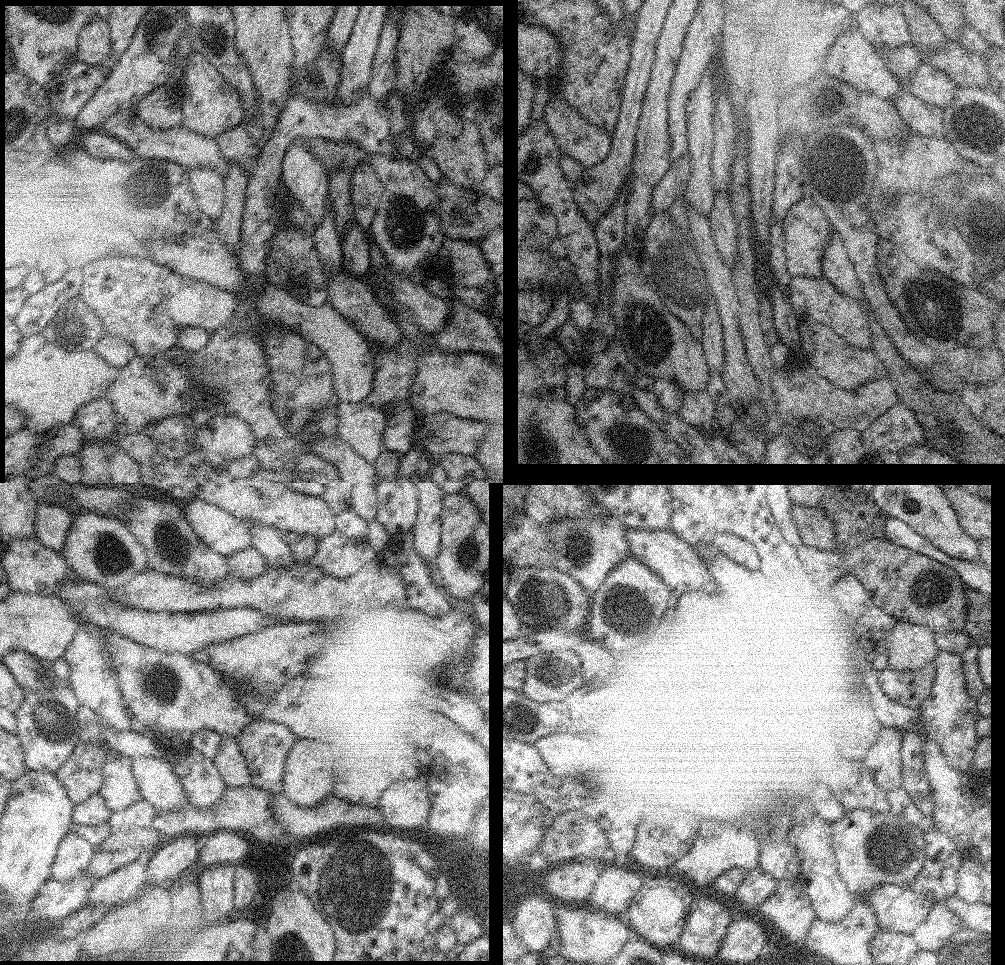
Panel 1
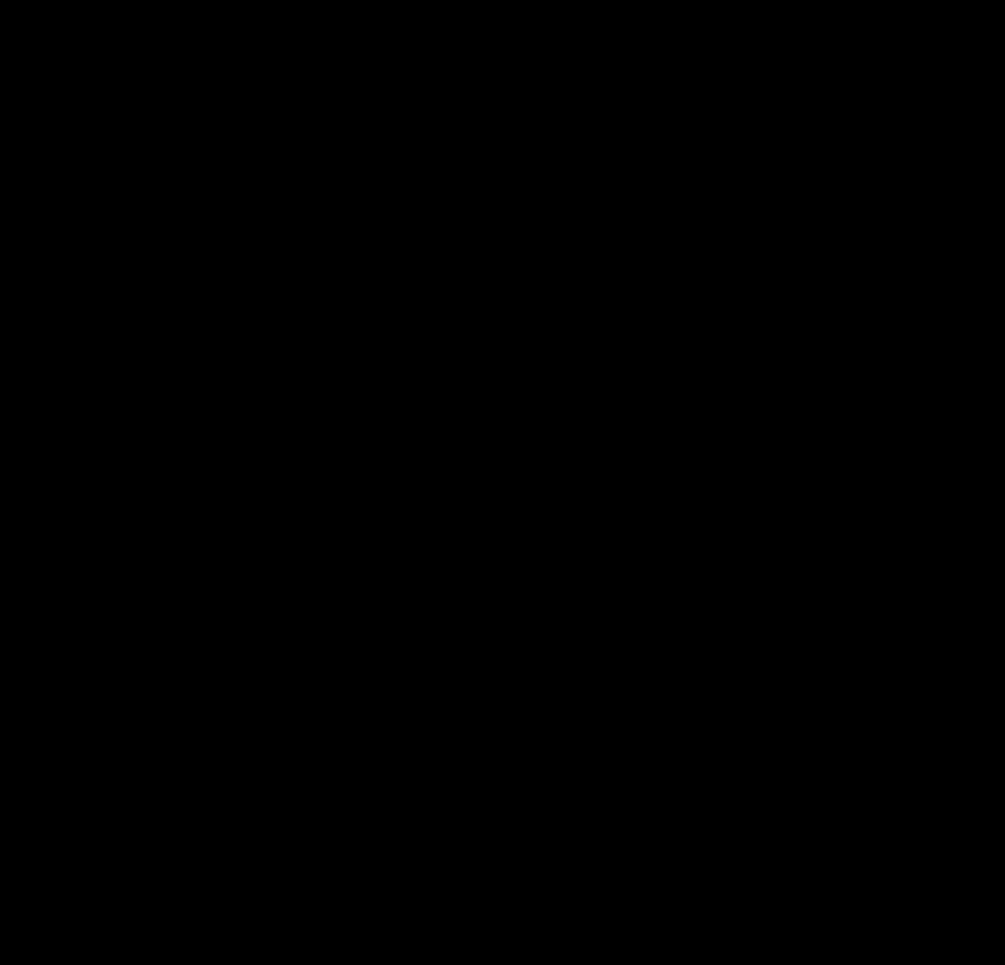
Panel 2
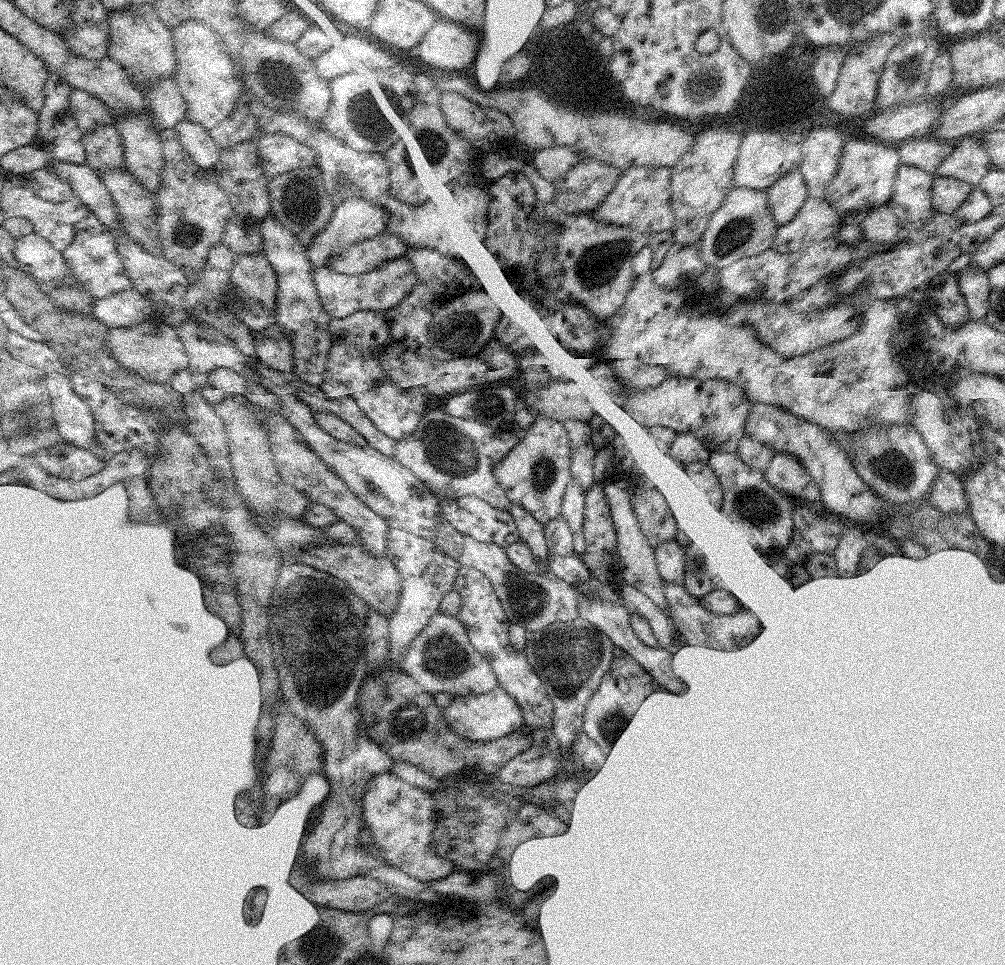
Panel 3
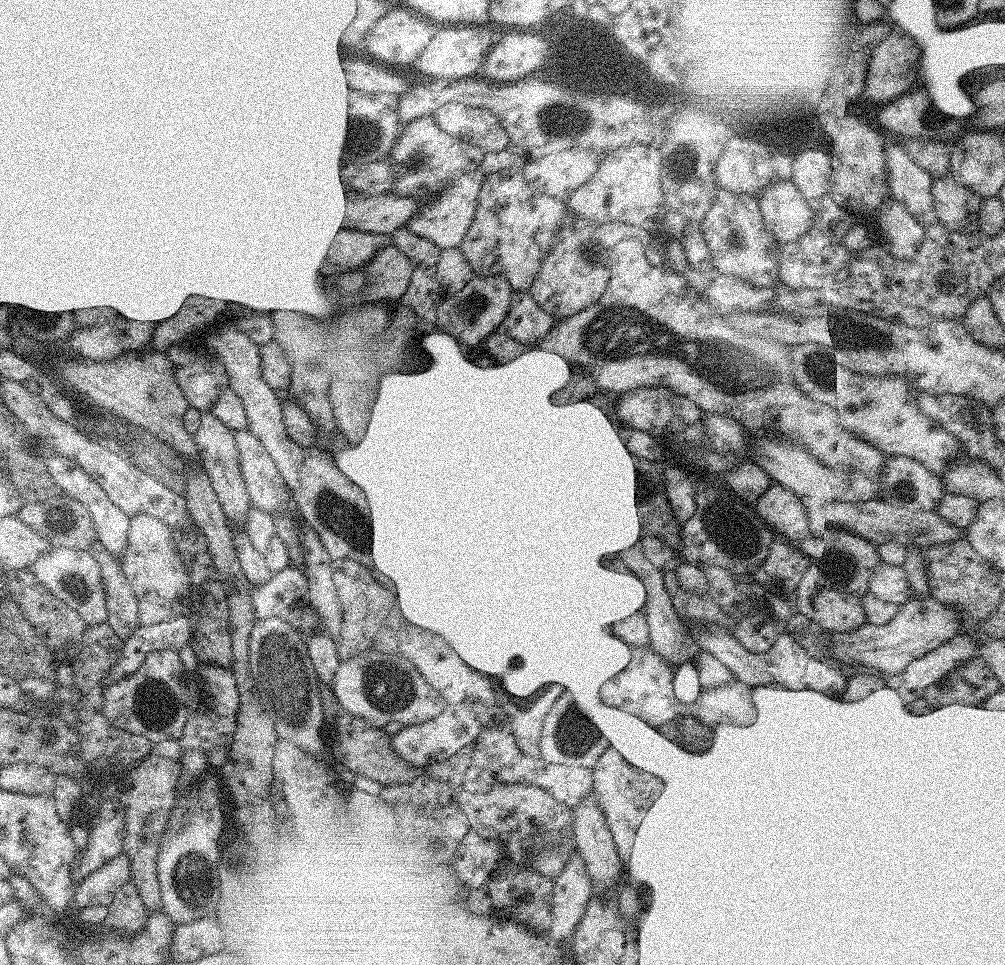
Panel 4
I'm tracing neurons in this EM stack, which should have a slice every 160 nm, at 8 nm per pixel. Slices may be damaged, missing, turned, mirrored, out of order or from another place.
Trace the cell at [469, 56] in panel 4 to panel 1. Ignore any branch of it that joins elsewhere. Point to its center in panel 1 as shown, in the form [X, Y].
[614, 887]

